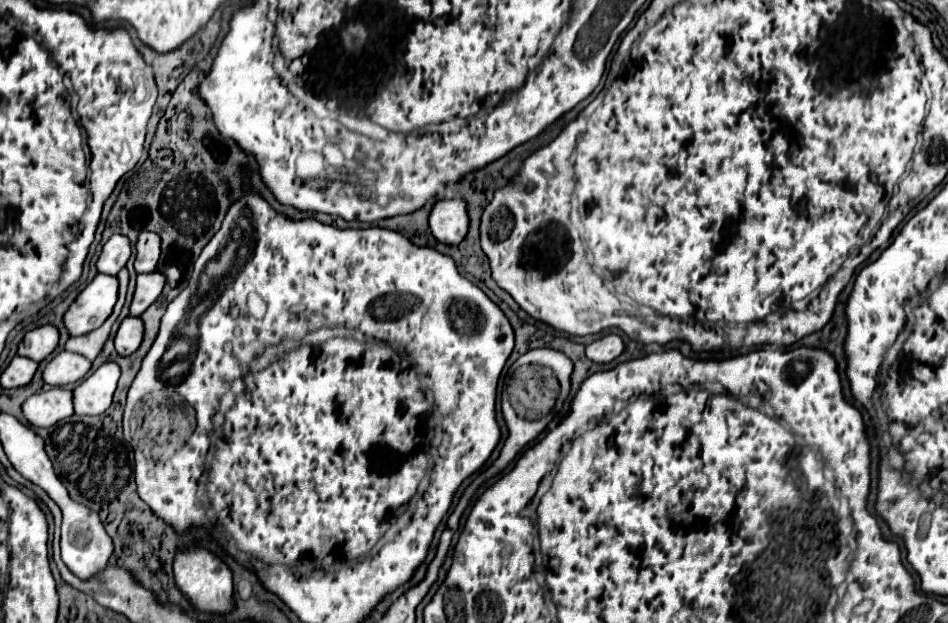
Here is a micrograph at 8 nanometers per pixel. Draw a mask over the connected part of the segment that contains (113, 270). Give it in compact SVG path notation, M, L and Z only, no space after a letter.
M116 234L104 244L104 248L102 248L102 252L100 252L98 260L96 260L96 270L100 274L116 276L124 268L124 264L128 262L130 254L132 254L130 240L126 236Z

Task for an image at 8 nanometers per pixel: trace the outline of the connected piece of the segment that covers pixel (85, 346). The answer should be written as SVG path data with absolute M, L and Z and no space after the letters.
M118 298L118 304L116 304L114 312L108 316L108 320L100 328L96 328L96 330L92 330L92 332L88 332L88 334L84 334L80 338L68 340L66 342L66 350L82 354L82 356L88 356L88 360L94 360L100 354L100 350L102 350L102 346L104 346L104 342L106 342L106 338L110 334L110 328L112 328L114 320L120 314L120 308L122 308L122 300Z

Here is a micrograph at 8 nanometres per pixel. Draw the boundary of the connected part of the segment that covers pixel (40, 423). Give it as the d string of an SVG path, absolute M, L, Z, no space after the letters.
M52 388L30 396L22 404L26 420L36 428L50 428L58 420L74 414L72 410L72 392L66 388Z

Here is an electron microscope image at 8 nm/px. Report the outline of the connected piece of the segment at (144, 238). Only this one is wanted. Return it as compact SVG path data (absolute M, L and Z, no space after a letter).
M140 232L136 242L134 270L138 274L154 272L158 258L160 258L160 236L156 236L154 232Z

